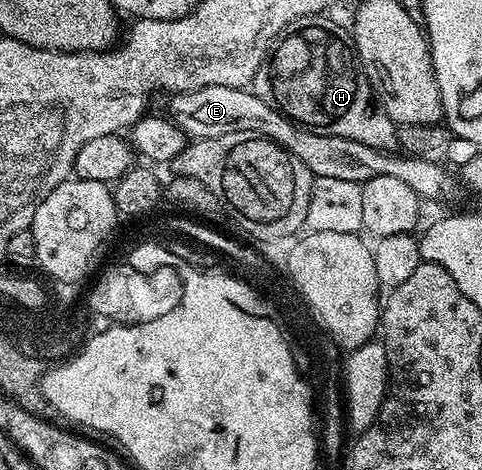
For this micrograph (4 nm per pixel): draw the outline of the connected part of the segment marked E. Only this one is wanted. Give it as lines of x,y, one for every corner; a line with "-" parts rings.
204,86
200,90
171,95
169,100
169,119
173,120
176,126
180,126
180,130
184,130
187,137
195,140
216,138
220,134
232,134
233,132
251,132
252,134
267,136
269,140
277,142
281,148
287,148
293,156
300,158
300,162
304,162
304,166
308,166
308,170
313,176
319,176
320,178
340,178
344,182
356,182
360,185
366,184
372,178
380,178
381,176
397,178
399,182
404,182
408,186
412,186
412,190
416,195
426,202
429,202
429,200
454,200
458,196
458,188
460,189
459,177
455,173
453,176
449,172
451,169
446,164
424,162
420,158
412,158
405,154
395,154
390,150
364,146
364,142
352,142
352,138
336,138
328,134
316,134
312,130
293,124
291,120
284,118
284,114
272,110
272,106
268,106
268,102
261,100
249,87

